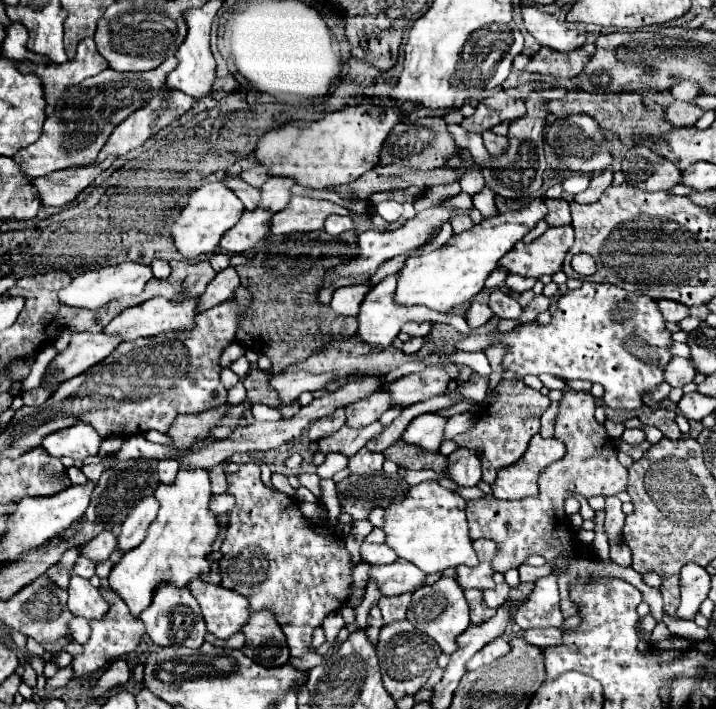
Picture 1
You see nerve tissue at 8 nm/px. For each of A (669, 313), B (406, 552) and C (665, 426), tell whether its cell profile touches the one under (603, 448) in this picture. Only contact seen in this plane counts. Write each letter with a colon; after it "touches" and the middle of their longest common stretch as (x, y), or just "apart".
A: apart
B: touches (467, 521)
C: apart

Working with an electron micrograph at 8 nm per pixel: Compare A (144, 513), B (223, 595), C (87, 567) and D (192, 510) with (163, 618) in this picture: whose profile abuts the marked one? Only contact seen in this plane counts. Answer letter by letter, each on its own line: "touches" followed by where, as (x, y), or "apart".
A: apart
B: touches (199, 607)
C: apart
D: touches (156, 588)

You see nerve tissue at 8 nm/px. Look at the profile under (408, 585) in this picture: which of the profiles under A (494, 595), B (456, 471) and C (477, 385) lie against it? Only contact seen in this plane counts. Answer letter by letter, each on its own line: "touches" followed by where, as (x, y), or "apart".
A: apart
B: apart
C: apart

